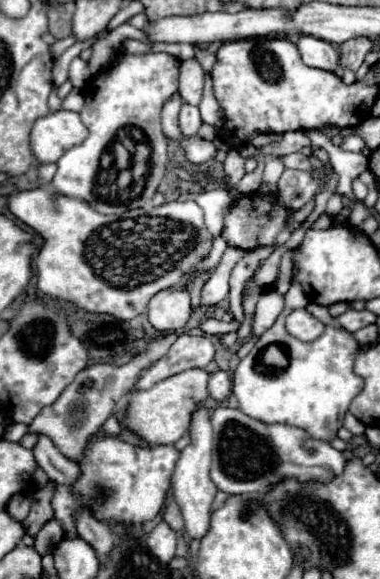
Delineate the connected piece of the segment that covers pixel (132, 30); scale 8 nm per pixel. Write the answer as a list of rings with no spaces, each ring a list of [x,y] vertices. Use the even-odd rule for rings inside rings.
[[[129,22],[121,24],[119,28],[111,30],[105,38],[97,40],[93,44],[93,50],[91,50],[91,58],[89,58],[89,68],[93,74],[99,74],[105,70],[105,62],[111,60],[111,56],[121,48],[121,42],[125,42],[127,38],[135,38],[135,40],[141,40],[141,42],[147,42],[147,44],[155,44],[153,40],[149,40],[147,32],[131,26]]]

